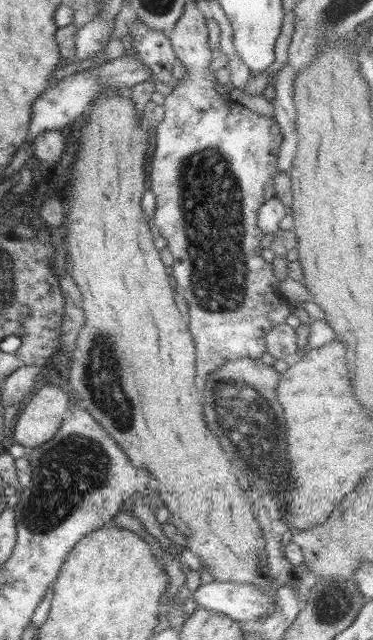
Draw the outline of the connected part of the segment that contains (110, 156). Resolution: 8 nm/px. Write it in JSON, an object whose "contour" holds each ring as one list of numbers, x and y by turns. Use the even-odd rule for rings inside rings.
{"contour":[[105,90,99,92,99,97,90,106,90,112,87,114,86,124,82,127,80,136,80,152,76,155,72,164,72,189,70,194,70,208,66,212,66,242,68,242,68,258,72,267,71,276,79,288,84,302,85,323,81,326,76,338,76,348,74,357,70,363,69,385,72,391,76,391,80,404,96,420,101,427,116,441,116,444,126,455,136,468,145,468,151,478,160,484,160,498,169,509,169,522,172,523,186,537,187,549,199,557,203,564,202,571,211,574,216,581,236,582,238,584,251,584,259,590,269,590,271,583,274,583,269,576,269,566,267,553,265,552,265,538,262,534,258,519,255,517,253,502,249,494,242,490,238,484,238,472,234,469,234,464,227,453,221,448,219,440,210,432,205,423,205,414,203,413,202,395,200,394,197,358,195,353,195,344,188,321,181,315,175,303,175,291,171,284,167,266,160,259,160,251,154,247,155,228,152,225,152,217,144,215,141,208,144,193,149,188,149,176,146,174,146,150,152,147,153,129,152,125,145,119,146,127,140,127,134,109,134,103,130,101,129,90]]}

